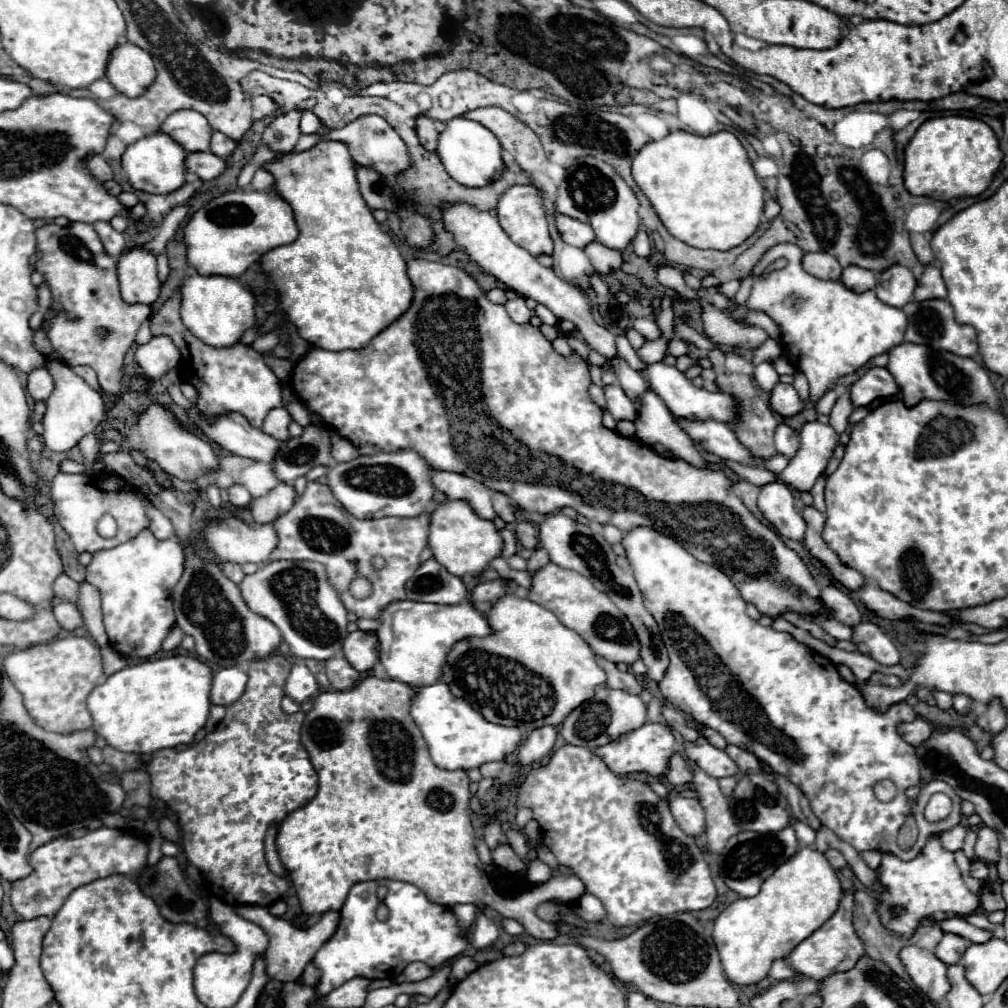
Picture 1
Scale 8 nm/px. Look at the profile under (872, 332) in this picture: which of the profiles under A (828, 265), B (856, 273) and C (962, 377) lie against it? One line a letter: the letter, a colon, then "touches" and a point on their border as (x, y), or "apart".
A: touches (813, 274)
B: touches (853, 290)
C: touches (894, 345)

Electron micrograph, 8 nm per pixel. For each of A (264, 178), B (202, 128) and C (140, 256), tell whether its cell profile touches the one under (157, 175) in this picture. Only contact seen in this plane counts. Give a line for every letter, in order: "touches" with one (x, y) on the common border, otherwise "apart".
A: apart
B: touches (174, 140)
C: apart

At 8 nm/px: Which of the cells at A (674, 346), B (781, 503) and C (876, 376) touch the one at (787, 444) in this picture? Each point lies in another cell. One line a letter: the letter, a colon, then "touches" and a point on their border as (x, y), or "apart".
A: apart
B: apart
C: apart

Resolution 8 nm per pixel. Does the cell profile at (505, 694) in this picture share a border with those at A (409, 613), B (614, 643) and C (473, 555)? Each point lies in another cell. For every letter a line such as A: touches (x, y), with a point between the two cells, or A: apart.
A: touches (463, 638)
B: touches (562, 623)
C: apart

